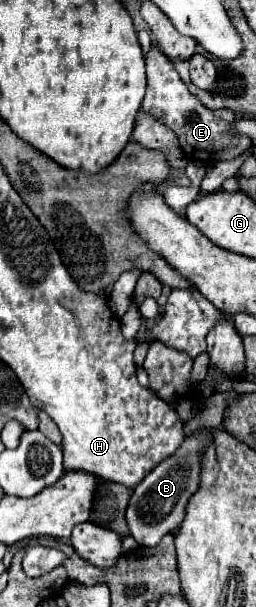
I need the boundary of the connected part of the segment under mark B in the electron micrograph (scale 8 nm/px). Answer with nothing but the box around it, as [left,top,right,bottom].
[126,429,208,547]

